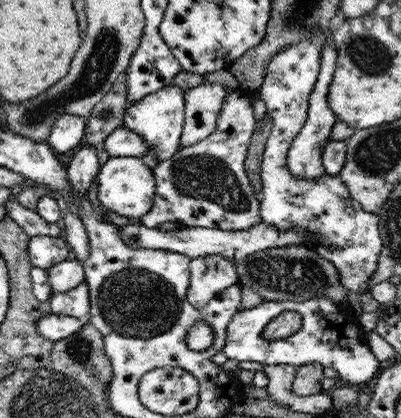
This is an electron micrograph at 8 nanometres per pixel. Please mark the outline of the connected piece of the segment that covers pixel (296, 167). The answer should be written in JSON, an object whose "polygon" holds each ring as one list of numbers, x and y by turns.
{"polygon":[[332,43,326,44,322,51,320,71,311,96,309,96,308,115,305,124,293,139,288,150,287,168,298,179,316,179,326,173,322,163,322,152,324,146,330,141,332,128,337,122,337,117,328,103,328,92,336,69,338,55]]}

